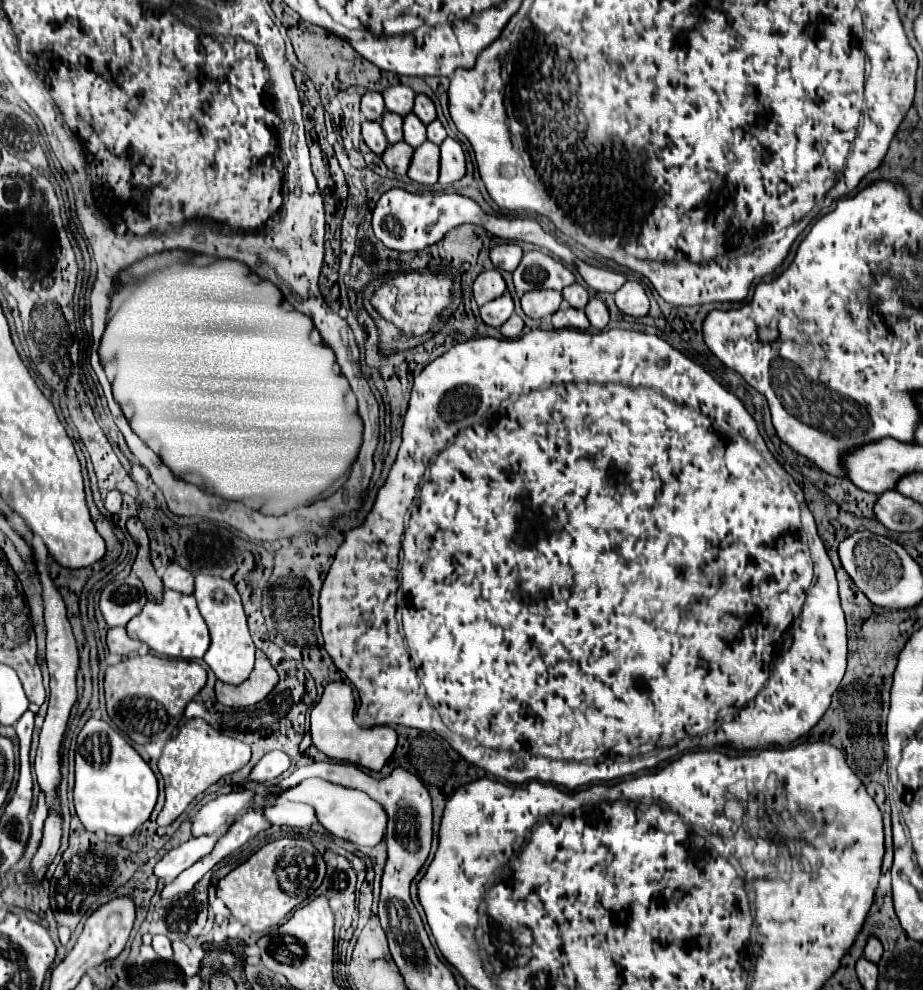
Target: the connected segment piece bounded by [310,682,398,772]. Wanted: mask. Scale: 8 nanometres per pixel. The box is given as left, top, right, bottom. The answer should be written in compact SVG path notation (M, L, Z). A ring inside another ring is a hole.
M330 682L324 688L320 702L312 708L312 716L310 716L312 742L330 760L344 762L344 764L356 764L358 768L364 768L368 772L380 772L382 766L392 758L398 736L394 728L390 726L360 728L354 722L354 706L356 706L356 700L354 700L352 686L346 682Z

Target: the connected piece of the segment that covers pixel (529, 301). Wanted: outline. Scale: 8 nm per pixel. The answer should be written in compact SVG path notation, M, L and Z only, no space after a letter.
M536 290L536 292L526 292L520 300L522 310L528 318L546 318L552 316L560 304L562 304L562 294L556 290Z

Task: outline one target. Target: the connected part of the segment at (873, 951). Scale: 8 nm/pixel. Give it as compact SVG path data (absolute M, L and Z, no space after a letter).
M870 936L868 942L866 942L866 948L864 948L864 956L872 962L878 962L880 956L882 956L882 944L876 936Z

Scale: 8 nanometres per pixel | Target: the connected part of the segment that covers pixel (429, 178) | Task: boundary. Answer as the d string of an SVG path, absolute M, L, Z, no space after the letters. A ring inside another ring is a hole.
M424 142L414 150L412 164L408 168L408 176L424 186L434 186L438 182L440 172L440 150L432 142Z

